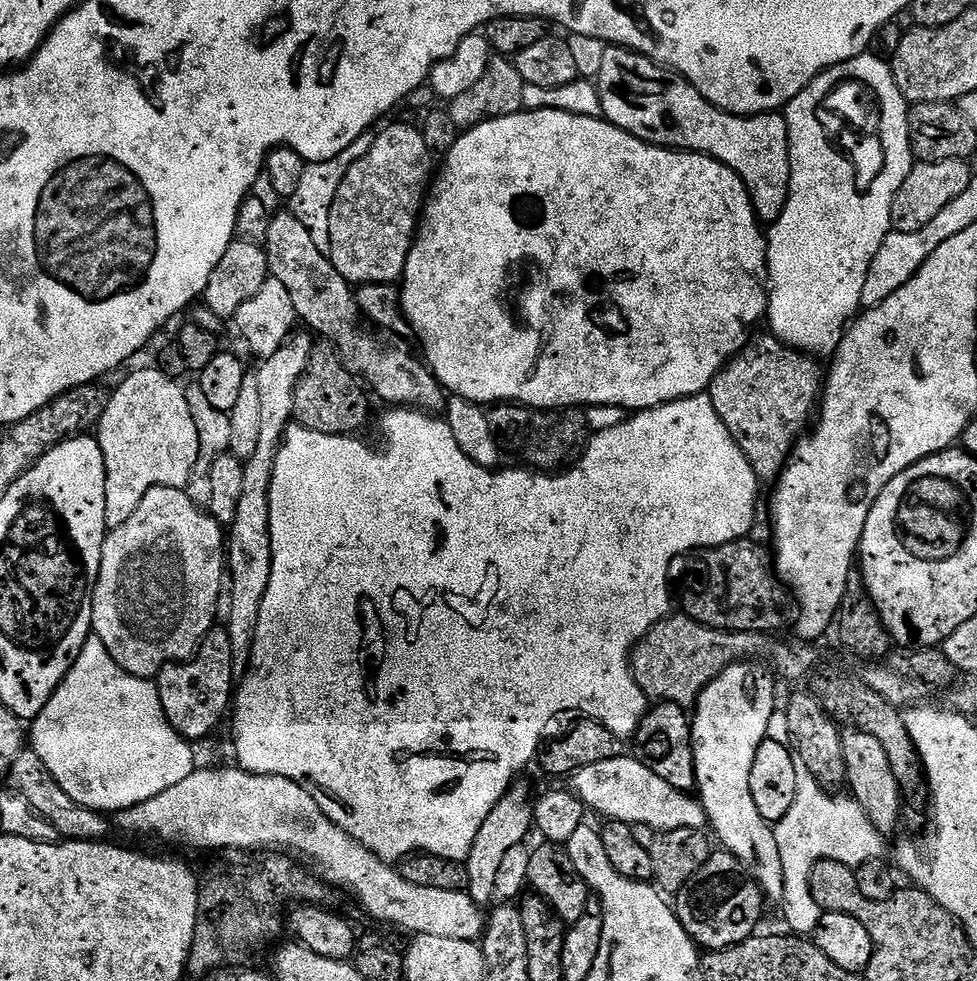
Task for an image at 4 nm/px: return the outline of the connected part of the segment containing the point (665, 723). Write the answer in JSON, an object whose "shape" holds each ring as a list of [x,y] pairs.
{"shape":[[[674,702],[653,703],[634,737],[634,755],[646,770],[654,770],[658,778],[663,778],[674,786],[674,790],[691,793],[696,787],[696,767],[694,766],[694,746],[692,745],[692,721],[689,709]]]}

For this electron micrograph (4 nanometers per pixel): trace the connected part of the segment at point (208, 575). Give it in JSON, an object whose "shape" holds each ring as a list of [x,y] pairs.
{"shape":[[[151,488],[128,521],[104,537],[100,573],[92,595],[92,631],[126,674],[152,680],[168,664],[178,664],[196,655],[200,643],[217,623],[216,607],[221,607],[225,588],[225,529],[199,508],[185,489]]]}

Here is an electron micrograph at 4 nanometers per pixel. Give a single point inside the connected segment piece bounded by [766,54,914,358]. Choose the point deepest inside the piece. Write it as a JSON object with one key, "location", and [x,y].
{"location":[819,250]}

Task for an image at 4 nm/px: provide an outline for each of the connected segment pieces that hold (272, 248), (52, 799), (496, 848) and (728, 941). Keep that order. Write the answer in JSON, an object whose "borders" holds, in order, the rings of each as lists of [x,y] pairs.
{"borders":[[[[284,210],[277,216],[275,213],[269,219],[262,247],[268,253],[271,279],[286,286],[286,291],[294,302],[297,317],[303,323],[305,320],[317,337],[335,344],[341,360],[371,389],[374,396],[376,391],[377,398],[385,400],[388,406],[415,408],[429,414],[445,411],[446,392],[436,381],[432,369],[419,355],[412,356],[411,350],[400,341],[403,339],[393,338],[371,327],[368,329],[360,325],[361,310],[356,304],[353,285],[346,278],[342,278],[342,274],[338,274],[325,252],[314,246],[310,230],[306,230],[306,226],[302,226],[302,222],[298,222],[298,218],[294,218],[291,211]]],[[[31,750],[20,752],[18,758],[14,758],[12,767],[7,769],[6,776],[8,776],[7,787],[13,792],[22,794],[22,798],[26,798],[26,802],[30,802],[30,806],[34,806],[34,810],[42,818],[46,818],[46,822],[50,822],[50,826],[54,826],[54,830],[58,830],[58,834],[64,840],[104,842],[109,839],[109,817],[74,802],[74,798],[70,798],[70,794],[66,794],[66,790],[62,790],[62,786],[54,782],[54,774],[46,770],[46,762],[42,762],[42,758],[38,758],[36,752]]],[[[517,779],[508,792],[500,799],[498,806],[490,810],[490,815],[482,822],[482,830],[478,830],[478,838],[474,838],[474,846],[470,846],[470,854],[466,861],[469,870],[469,888],[467,893],[478,906],[488,906],[496,896],[494,881],[498,878],[498,869],[506,858],[506,853],[514,846],[525,843],[534,828],[534,804],[532,788],[524,781]]],[[[727,850],[713,851],[712,857],[674,896],[674,911],[686,934],[704,950],[729,948],[757,935],[764,904],[766,897],[760,885],[749,876],[744,863]]]]}

